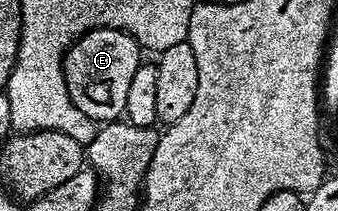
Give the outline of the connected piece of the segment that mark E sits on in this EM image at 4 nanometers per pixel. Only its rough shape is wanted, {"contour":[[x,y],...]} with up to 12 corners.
{"contour":[[92,28],[62,60],[83,117],[125,113],[140,45],[115,28]]}

